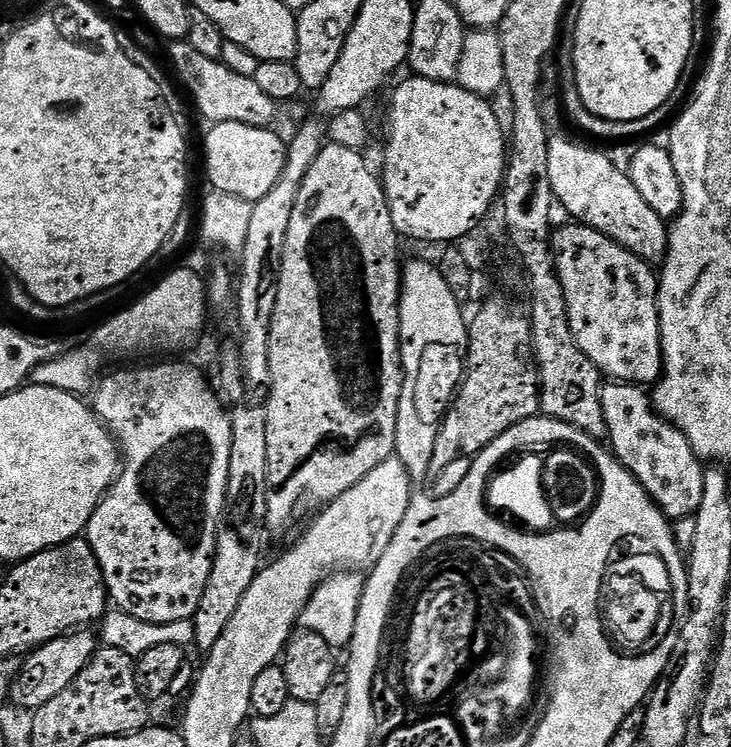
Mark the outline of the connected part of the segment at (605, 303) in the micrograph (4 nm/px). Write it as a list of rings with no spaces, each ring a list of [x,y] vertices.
[[[568,222],[565,228],[557,227],[555,231],[553,231],[552,251],[556,258],[556,273],[562,282],[562,290],[566,298],[568,321],[570,322],[572,338],[575,340],[576,345],[582,350],[582,354],[586,354],[586,358],[590,358],[590,362],[594,362],[594,366],[601,374],[607,377],[609,381],[635,384],[637,386],[655,385],[664,371],[664,353],[660,351],[660,307],[656,304],[658,276],[655,271],[651,272],[651,270],[648,269],[651,268],[649,261],[641,260],[638,256],[633,256],[630,250],[626,250],[621,244],[615,244],[606,234],[602,234],[593,228],[587,228],[584,224],[579,222]]]

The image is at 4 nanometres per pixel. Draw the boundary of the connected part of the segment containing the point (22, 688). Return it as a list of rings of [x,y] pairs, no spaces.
[[[73,630],[65,635],[54,638],[40,647],[31,649],[23,657],[12,682],[10,700],[20,708],[35,710],[46,706],[50,698],[58,698],[74,678],[92,661],[92,655],[98,650],[97,637],[91,636],[88,630]]]

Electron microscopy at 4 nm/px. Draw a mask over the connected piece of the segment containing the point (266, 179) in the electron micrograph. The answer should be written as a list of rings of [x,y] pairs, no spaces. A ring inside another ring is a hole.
[[[222,122],[221,124],[211,125],[207,129],[208,137],[204,140],[204,164],[208,167],[208,180],[212,183],[211,187],[217,192],[234,194],[243,200],[259,202],[274,190],[282,170],[286,166],[288,157],[288,146],[285,137],[280,137],[278,133],[272,132],[271,127],[255,128],[242,122]]]

